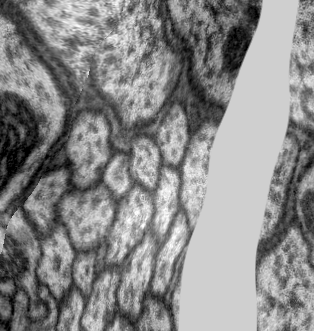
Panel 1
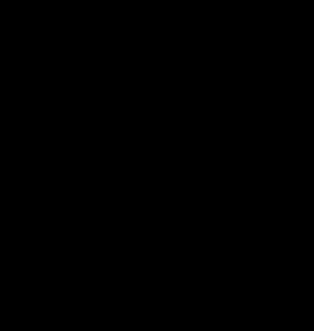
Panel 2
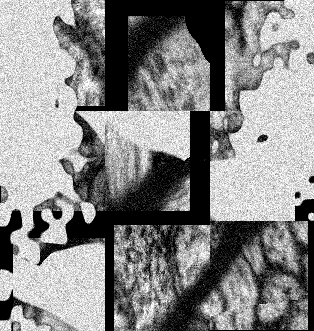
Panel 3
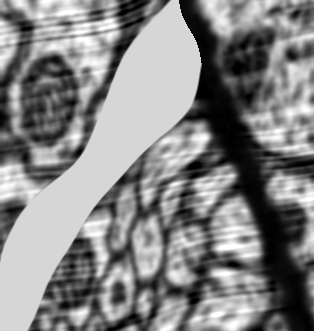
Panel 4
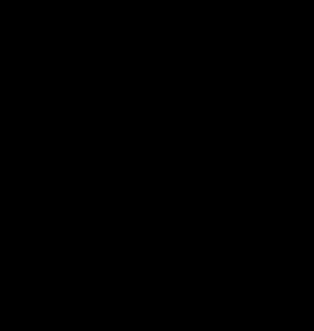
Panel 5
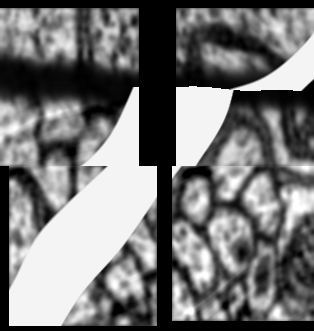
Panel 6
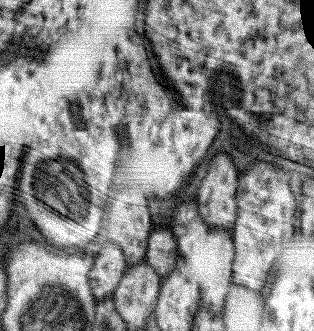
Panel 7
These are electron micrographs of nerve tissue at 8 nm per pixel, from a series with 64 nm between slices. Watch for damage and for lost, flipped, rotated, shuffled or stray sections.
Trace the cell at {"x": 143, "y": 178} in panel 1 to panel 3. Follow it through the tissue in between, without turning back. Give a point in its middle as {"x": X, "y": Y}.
{"x": 277, "y": 240}

